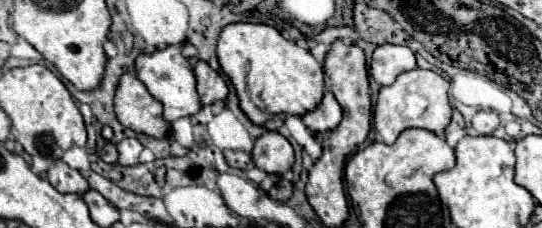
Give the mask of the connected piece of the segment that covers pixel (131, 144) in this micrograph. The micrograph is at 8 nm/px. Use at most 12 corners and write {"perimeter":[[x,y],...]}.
{"perimeter":[[139,139],[117,143],[119,163],[137,165],[145,149]]}

